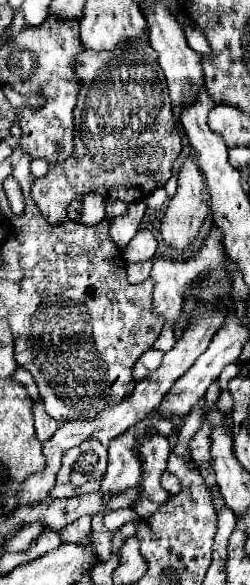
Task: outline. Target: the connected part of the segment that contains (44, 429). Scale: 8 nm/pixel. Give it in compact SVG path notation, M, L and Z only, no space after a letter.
M41 404L33 406L33 416L35 416L35 428L37 428L37 440L45 444L57 430L57 422L43 410Z

